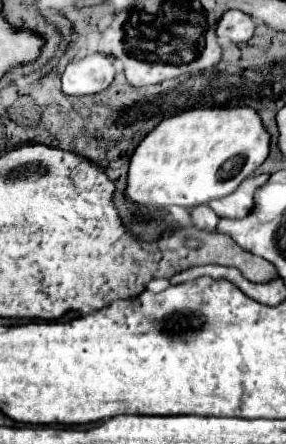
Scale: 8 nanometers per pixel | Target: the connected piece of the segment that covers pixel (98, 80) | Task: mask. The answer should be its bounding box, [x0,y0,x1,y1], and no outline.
[62,53,114,97]

